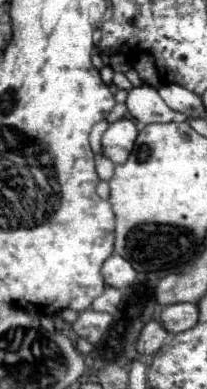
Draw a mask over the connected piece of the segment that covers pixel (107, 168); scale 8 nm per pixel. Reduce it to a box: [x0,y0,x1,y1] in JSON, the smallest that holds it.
[95,154,113,180]

